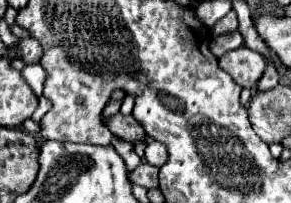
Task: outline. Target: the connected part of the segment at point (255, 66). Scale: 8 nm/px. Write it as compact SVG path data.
M239 47L235 51L225 53L219 59L219 65L221 65L223 71L227 71L233 77L233 81L237 85L251 89L263 77L263 73L267 69L267 59L259 51L251 51L247 47Z

